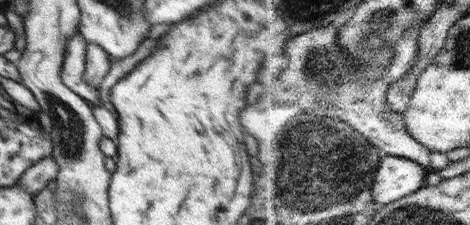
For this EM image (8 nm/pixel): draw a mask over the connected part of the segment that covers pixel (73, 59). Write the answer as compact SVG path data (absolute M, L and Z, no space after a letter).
M79 32L68 41L65 48L64 64L61 70L61 81L81 98L98 104L98 91L84 80L86 72L87 42Z

